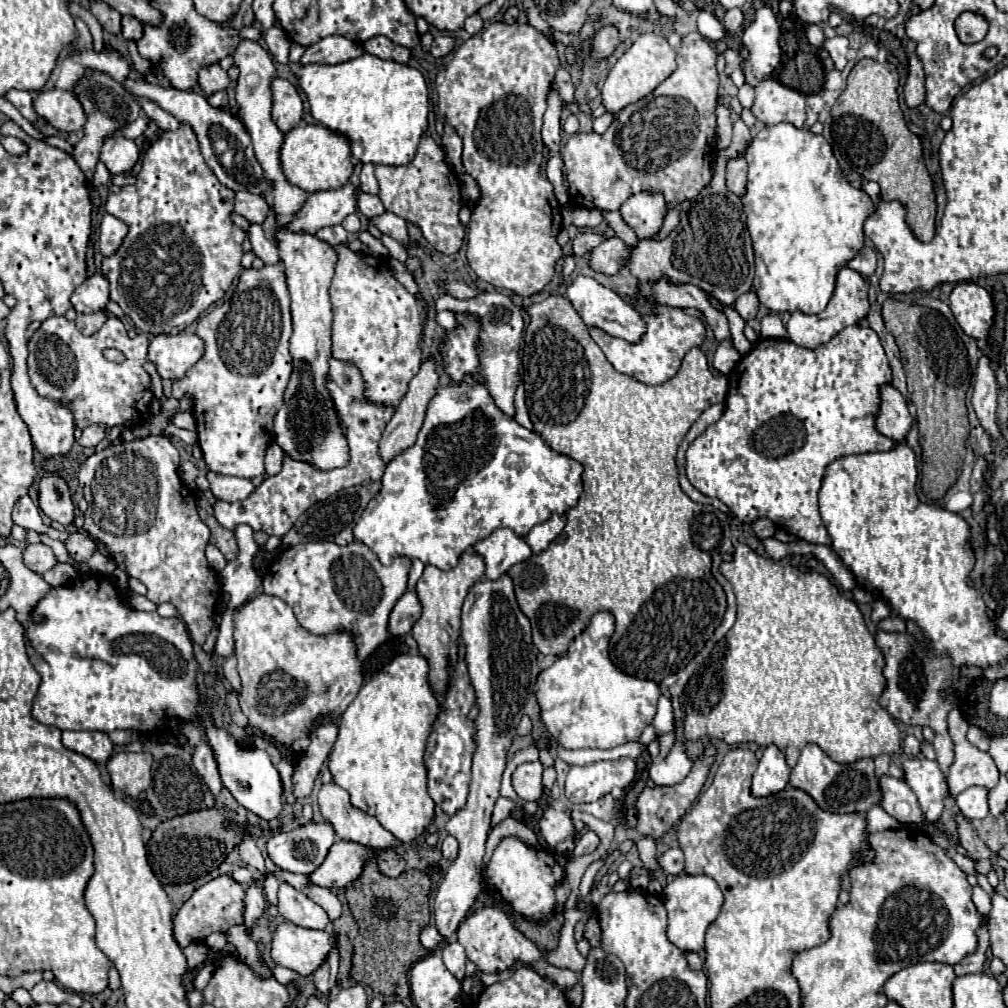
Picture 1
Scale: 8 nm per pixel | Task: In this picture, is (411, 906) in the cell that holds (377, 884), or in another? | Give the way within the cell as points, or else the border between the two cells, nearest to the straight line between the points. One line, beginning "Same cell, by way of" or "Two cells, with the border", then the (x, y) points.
Same cell, by way of (397, 891)

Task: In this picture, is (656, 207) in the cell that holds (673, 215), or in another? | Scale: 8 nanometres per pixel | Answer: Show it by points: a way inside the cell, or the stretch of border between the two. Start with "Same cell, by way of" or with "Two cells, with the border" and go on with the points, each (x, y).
Two cells, with the border (651, 239), (662, 228), (664, 218), (666, 216), (669, 206)

